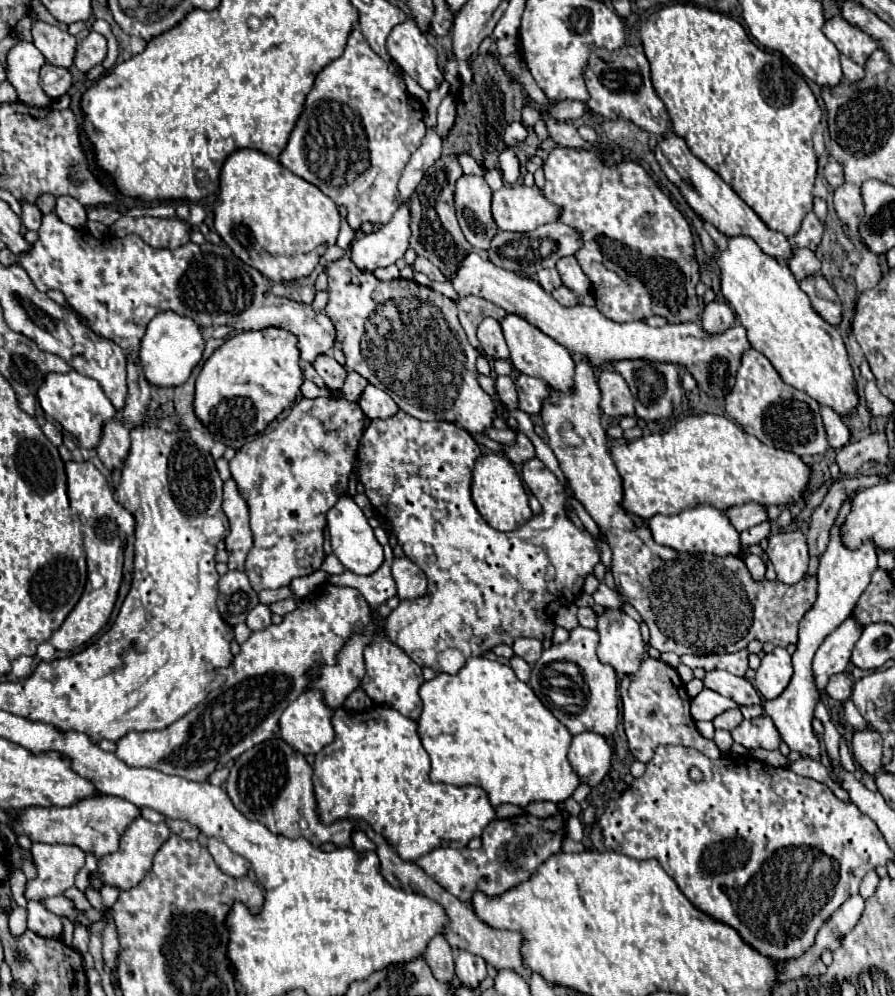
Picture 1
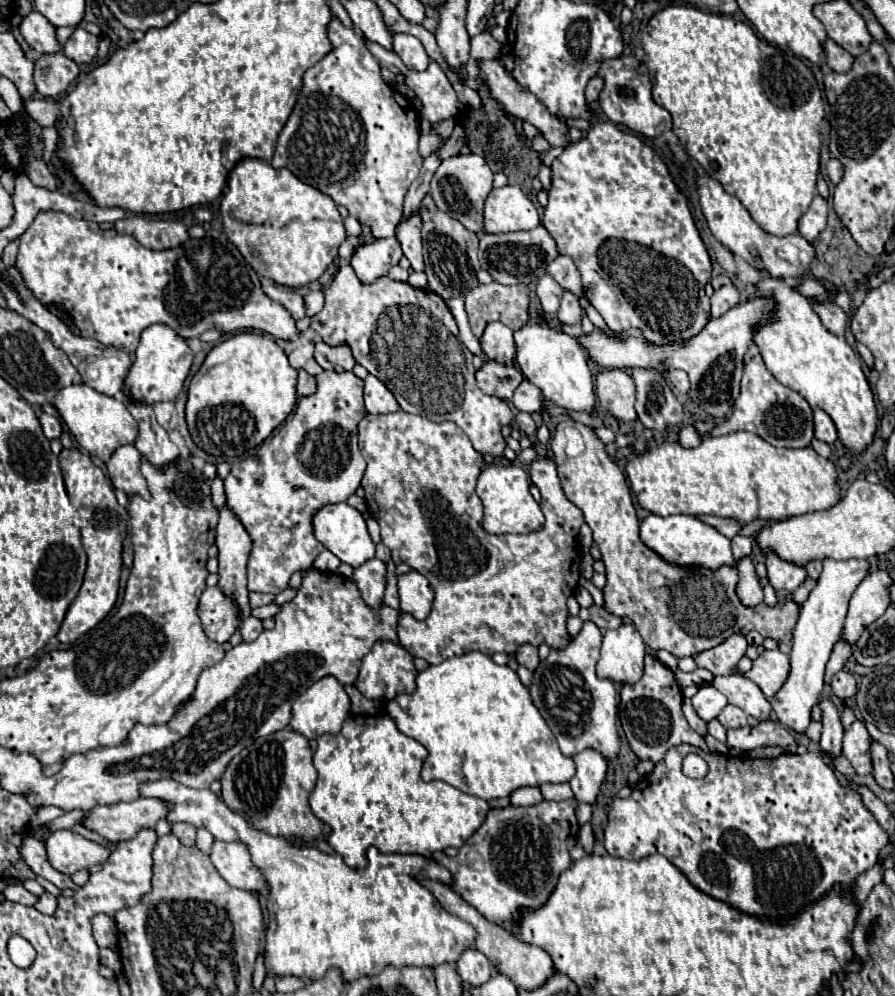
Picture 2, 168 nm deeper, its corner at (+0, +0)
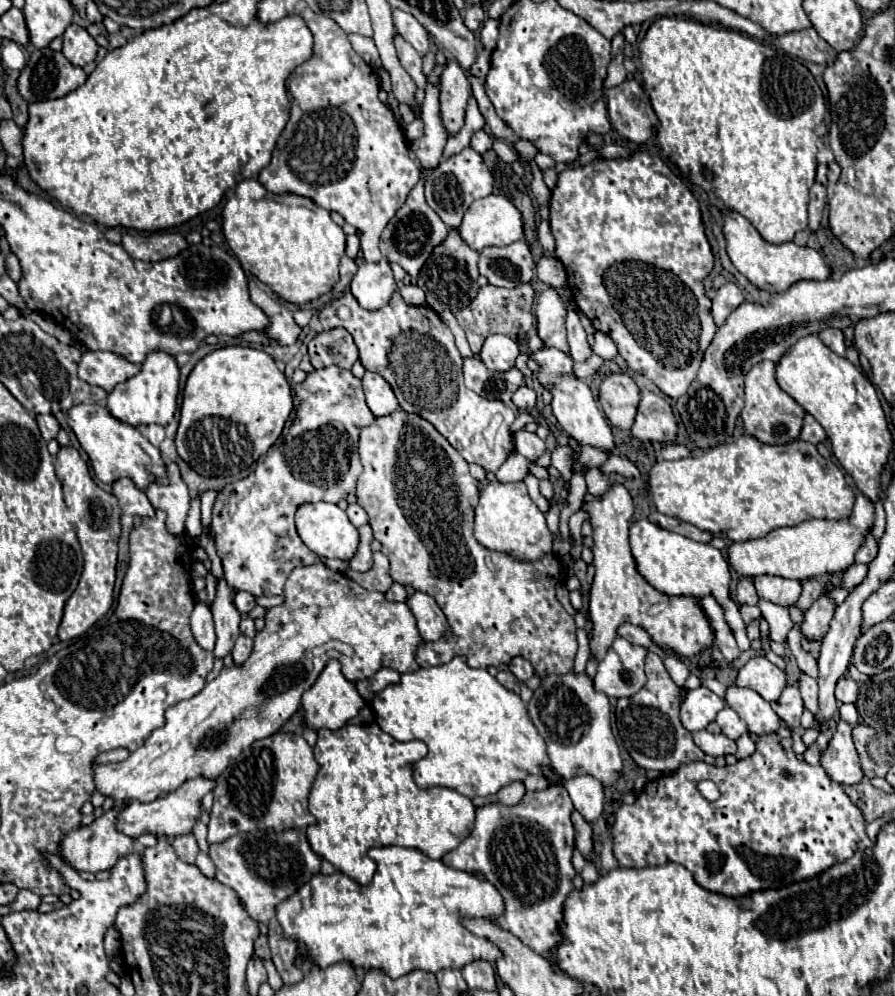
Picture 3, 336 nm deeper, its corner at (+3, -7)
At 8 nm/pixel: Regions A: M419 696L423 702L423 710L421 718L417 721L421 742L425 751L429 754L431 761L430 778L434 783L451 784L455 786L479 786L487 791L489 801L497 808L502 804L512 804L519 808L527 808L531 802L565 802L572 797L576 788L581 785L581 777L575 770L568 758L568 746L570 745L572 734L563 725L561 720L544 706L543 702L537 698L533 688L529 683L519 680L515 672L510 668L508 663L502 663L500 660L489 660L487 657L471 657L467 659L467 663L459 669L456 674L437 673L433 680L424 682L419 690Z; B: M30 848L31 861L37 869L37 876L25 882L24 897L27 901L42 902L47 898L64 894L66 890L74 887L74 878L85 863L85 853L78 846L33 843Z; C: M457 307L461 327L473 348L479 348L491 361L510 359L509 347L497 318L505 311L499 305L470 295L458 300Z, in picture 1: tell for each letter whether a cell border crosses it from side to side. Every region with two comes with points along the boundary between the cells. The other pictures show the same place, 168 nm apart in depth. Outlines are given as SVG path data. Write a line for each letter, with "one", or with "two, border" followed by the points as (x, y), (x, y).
A: one
B: one
C: two, border (497, 316), (486, 315), (478, 324), (475, 334), (479, 347)

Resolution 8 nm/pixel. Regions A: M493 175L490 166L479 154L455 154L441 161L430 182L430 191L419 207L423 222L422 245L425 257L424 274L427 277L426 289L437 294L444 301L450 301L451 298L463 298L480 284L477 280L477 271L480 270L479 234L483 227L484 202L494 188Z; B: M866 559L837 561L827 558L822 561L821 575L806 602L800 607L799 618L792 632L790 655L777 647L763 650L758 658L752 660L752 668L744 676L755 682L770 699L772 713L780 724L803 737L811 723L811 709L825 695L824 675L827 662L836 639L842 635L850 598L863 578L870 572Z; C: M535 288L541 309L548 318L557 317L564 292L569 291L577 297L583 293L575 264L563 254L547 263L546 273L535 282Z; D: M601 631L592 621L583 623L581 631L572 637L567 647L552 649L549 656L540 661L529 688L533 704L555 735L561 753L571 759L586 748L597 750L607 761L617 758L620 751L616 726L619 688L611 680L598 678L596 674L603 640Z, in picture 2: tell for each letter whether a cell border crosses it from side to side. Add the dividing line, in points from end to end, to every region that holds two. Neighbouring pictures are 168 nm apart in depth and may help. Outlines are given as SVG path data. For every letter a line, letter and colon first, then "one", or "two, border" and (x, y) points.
A: two, border (428, 195), (440, 210), (458, 219), (467, 228), (478, 234)
B: two, border (790, 655), (788, 674), (780, 688), (770, 699)
C: two, border (546, 274), (550, 275), (566, 290)
D: one

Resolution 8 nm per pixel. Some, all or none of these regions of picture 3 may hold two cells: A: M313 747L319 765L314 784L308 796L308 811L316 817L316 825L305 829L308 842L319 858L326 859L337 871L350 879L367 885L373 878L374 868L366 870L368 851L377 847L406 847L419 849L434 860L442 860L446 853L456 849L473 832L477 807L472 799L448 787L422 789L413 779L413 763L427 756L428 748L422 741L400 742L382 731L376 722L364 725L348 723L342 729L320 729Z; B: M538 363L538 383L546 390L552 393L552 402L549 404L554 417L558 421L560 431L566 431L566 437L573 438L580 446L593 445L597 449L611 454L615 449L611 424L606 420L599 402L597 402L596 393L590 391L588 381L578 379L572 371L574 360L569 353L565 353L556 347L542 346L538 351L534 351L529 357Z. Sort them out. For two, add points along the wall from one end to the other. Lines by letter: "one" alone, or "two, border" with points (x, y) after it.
A: one
B: one

